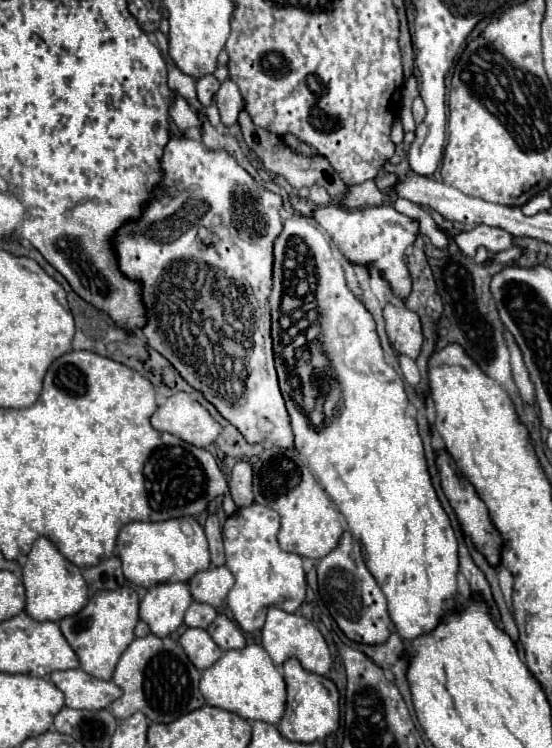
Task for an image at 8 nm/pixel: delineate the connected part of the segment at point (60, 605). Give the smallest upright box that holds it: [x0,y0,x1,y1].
[22,536,88,622]

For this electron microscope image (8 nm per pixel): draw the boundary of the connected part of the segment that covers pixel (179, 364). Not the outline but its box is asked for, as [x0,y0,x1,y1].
[112,136,294,448]

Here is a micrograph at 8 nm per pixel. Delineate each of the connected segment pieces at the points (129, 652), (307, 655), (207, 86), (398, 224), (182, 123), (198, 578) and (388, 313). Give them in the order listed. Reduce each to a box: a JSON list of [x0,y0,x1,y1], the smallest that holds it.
[[110,634,204,724],[262,606,332,676],[196,76,220,106],[312,204,420,302],[168,96,200,132],[188,566,234,608],[384,304,422,360]]

